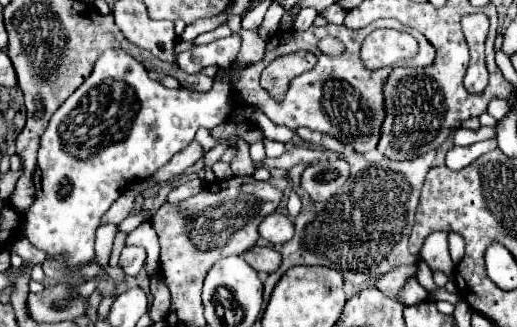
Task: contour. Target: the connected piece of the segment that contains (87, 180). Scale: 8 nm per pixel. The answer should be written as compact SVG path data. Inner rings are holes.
M110 49L110 51L104 51L104 53L102 53L102 57L100 57L100 59L96 61L96 65L94 65L92 75L90 75L90 77L88 77L88 79L86 79L86 81L84 81L84 83L58 107L58 111L52 115L52 119L50 119L50 123L48 123L48 127L46 127L46 131L42 133L42 139L40 139L38 167L36 167L36 175L34 175L36 199L34 199L32 207L28 209L28 213L22 217L20 233L22 233L22 237L26 237L36 249L40 249L40 251L44 251L44 253L48 255L48 259L44 259L44 263L42 263L44 273L46 273L48 279L52 279L52 281L56 281L56 283L66 283L66 281L96 279L96 277L100 275L100 269L102 269L102 267L94 261L94 233L96 233L96 229L98 229L100 217L102 217L102 215L108 211L108 207L120 197L120 193L124 193L124 189L126 189L130 183L134 183L134 181L140 179L140 177L154 175L156 169L160 169L162 165L166 165L180 149L188 147L188 145L194 141L194 135L196 135L196 131L198 131L200 127L214 129L216 125L224 123L224 119L228 117L228 111L230 111L230 95L232 95L228 81L230 81L230 69L222 69L222 71L214 77L214 87L212 87L210 91L206 91L206 93L190 91L190 89L184 89L184 87L180 87L180 89L166 89L166 87L162 87L158 81L150 79L146 67L144 67L140 61L136 61L132 55L128 55L126 51L122 51L122 49L120 49L120 51ZM68 267L80 267L80 269L78 269L78 273L76 273L74 277L70 277L68 271L66 271Z

